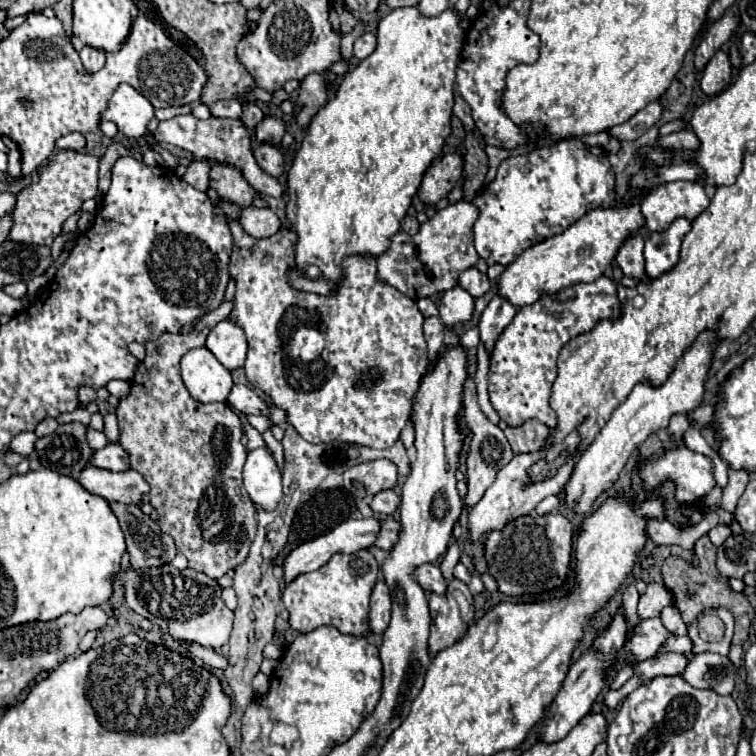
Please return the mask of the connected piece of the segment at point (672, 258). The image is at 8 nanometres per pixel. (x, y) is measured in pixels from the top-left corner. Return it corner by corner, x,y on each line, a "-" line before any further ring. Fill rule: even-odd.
679,217
665,231
645,233
645,269
649,277
661,277
667,269
675,267
675,261
679,261
681,241
689,229
691,221

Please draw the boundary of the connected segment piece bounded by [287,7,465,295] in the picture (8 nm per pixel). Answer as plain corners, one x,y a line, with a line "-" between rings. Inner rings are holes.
417,7
393,9
379,21
377,49
343,77
335,97
315,115
287,175
287,219
291,221
291,231
299,237
295,245
297,267
317,265
323,275
313,281
295,269
289,273
295,289
331,295
341,281
341,261
347,255
369,253
379,257
389,249
391,237
399,231
401,219
421,185
423,173
437,159
451,133
453,85
463,37
465,31
455,9
445,9
437,17
425,17

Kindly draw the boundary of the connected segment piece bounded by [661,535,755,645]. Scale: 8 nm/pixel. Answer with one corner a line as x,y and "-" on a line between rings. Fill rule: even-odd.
703,535
697,543
695,543
695,555
699,565
693,565
691,561
683,561
681,557
667,557
663,567
661,567
661,575
663,575
663,583
665,587
673,593
673,605
681,611
683,621
689,625
701,611
707,609
717,609
717,607
725,607
729,611
733,611
733,619
735,619
735,639
733,645
743,645
749,639
749,627
751,621
755,617
755,609
751,607
751,603
747,601
747,597
743,593
735,593
727,579
721,577
721,573
715,567
715,553
717,547
709,541
707,535
-
687,589
693,589
693,593
687,593

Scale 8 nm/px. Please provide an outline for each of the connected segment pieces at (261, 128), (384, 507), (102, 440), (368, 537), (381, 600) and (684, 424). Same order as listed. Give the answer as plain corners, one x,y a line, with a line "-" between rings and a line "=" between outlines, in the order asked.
265,117
261,123
255,127
255,139
259,143
271,143
271,145
281,145
281,139
285,135
285,127
279,119
275,117
=
393,489
381,491
381,493
377,493
377,495
373,497
371,509
375,511
375,515
391,515
391,513
397,511
399,501
401,501
401,497
399,497
=
87,429
87,441
89,441
89,445
91,445
95,451
97,451
97,449
103,449
103,447
109,443
103,433
93,431
93,429
=
371,517
371,519
347,519
347,521
339,523
327,535
321,535
313,541
307,541
301,547
297,547
295,551
291,551
291,555
285,559
285,565
283,565
285,581
289,583
305,571
315,571
315,569
323,567
335,553
347,553
349,555
349,553
355,553
361,549
371,549
375,545
377,535
379,535
379,519
375,519
375,517
=
379,579
371,593
371,611
369,611
369,625
373,633
383,633
391,619
391,597
389,589
383,579
=
677,413
677,415
673,415
673,417
671,417
669,433
671,433
671,437
673,437
673,441
675,441
675,445
677,445
677,447
679,447
679,445
683,445
683,435
685,435
685,431
687,431
687,429
691,429
691,427
693,427
693,421
691,421
687,415

